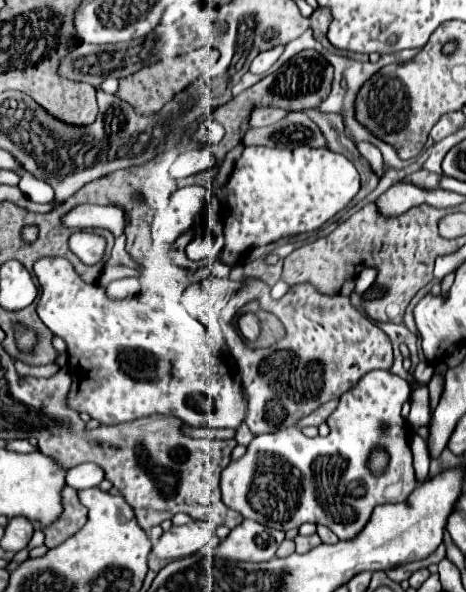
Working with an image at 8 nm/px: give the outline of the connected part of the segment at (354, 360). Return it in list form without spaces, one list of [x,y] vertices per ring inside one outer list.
[[[245,277],[241,291],[247,295],[247,299],[259,301],[259,305],[265,311],[277,315],[287,331],[287,335],[275,345],[267,349],[243,349],[243,353],[235,359],[241,379],[243,379],[243,389],[247,393],[247,403],[249,403],[245,423],[249,425],[253,435],[275,431],[275,405],[283,407],[287,413],[281,427],[291,427],[301,417],[313,413],[324,403],[334,399],[338,399],[339,402],[339,397],[345,391],[353,389],[353,385],[357,385],[357,381],[365,373],[373,369],[385,369],[385,371],[391,369],[393,349],[391,349],[389,337],[369,317],[365,317],[357,307],[353,307],[349,297],[323,295],[313,285],[299,283],[295,287],[289,287],[289,291],[279,301],[275,301],[267,295],[267,285],[255,277]]]

